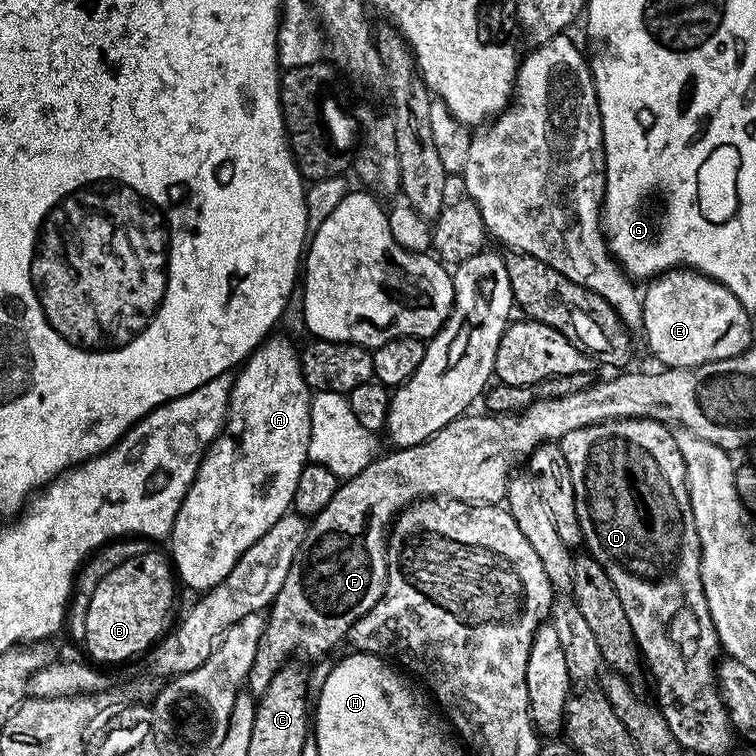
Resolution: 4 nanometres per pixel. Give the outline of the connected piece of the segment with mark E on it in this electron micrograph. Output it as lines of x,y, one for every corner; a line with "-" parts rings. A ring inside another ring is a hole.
673,270
671,272
661,272
649,284
652,285
648,289
645,287
642,292
644,302
644,327
642,335
648,339
649,350
652,351
653,358
660,363
657,365
664,368
697,368
710,362
734,358
738,354
742,354
747,348
753,347
752,324
748,321
748,316
750,316
749,309
744,308
742,302
738,302
738,298
734,298
734,294
730,294
730,290
726,290
726,286
722,286
717,280
711,280
709,276
703,276
702,273
695,270

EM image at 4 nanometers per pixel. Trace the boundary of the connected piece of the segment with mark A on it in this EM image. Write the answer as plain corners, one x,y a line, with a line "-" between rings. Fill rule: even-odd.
269,335
235,373
224,428
216,441
208,445
198,474
174,518
170,559
179,583
193,588
196,594
218,586
218,582
234,570
234,562
238,562
238,558
242,558
242,554
246,554
246,550
250,550
250,546
254,546
278,518
289,515
294,490
298,487
298,474
302,474
305,464
309,463
312,396
302,374
297,345
276,335

